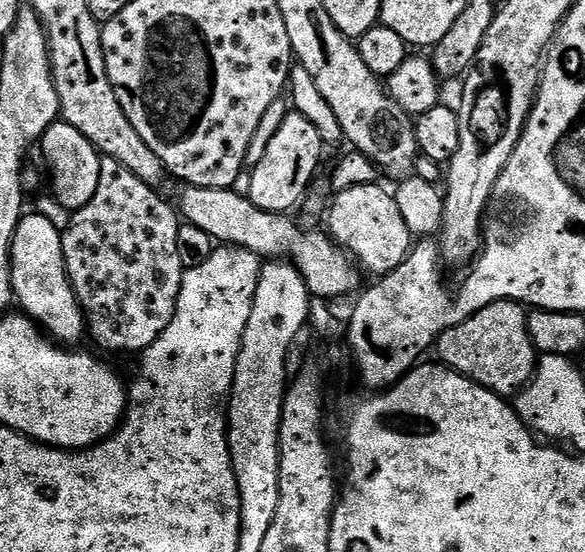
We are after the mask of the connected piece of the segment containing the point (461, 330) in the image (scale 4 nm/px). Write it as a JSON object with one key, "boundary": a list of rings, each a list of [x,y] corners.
{"boundary":[[[512,299],[494,301],[486,305],[486,309],[474,313],[474,317],[462,321],[457,327],[448,328],[436,340],[434,351],[440,354],[439,362],[443,366],[450,367],[459,375],[465,375],[470,381],[505,397],[512,397],[523,391],[525,383],[532,380],[538,362],[538,352],[528,332],[528,311]]]}

